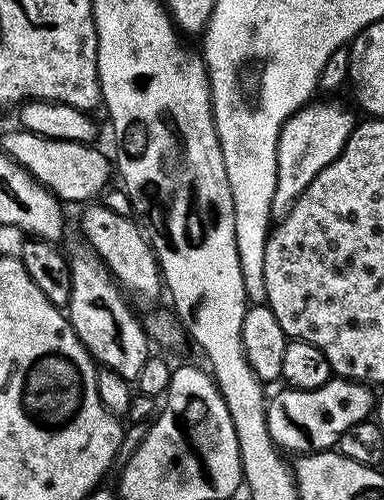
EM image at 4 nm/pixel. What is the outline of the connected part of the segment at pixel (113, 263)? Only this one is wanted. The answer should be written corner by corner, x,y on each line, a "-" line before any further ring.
101,202
90,203
85,210
81,216
81,232
85,235
86,242
90,244
86,245
94,256
101,259
101,263
108,268
114,281
126,293
134,292
141,300
153,300
160,292
162,295
161,265
157,262
153,245
150,244
142,225
137,222
132,224
129,218
115,214

